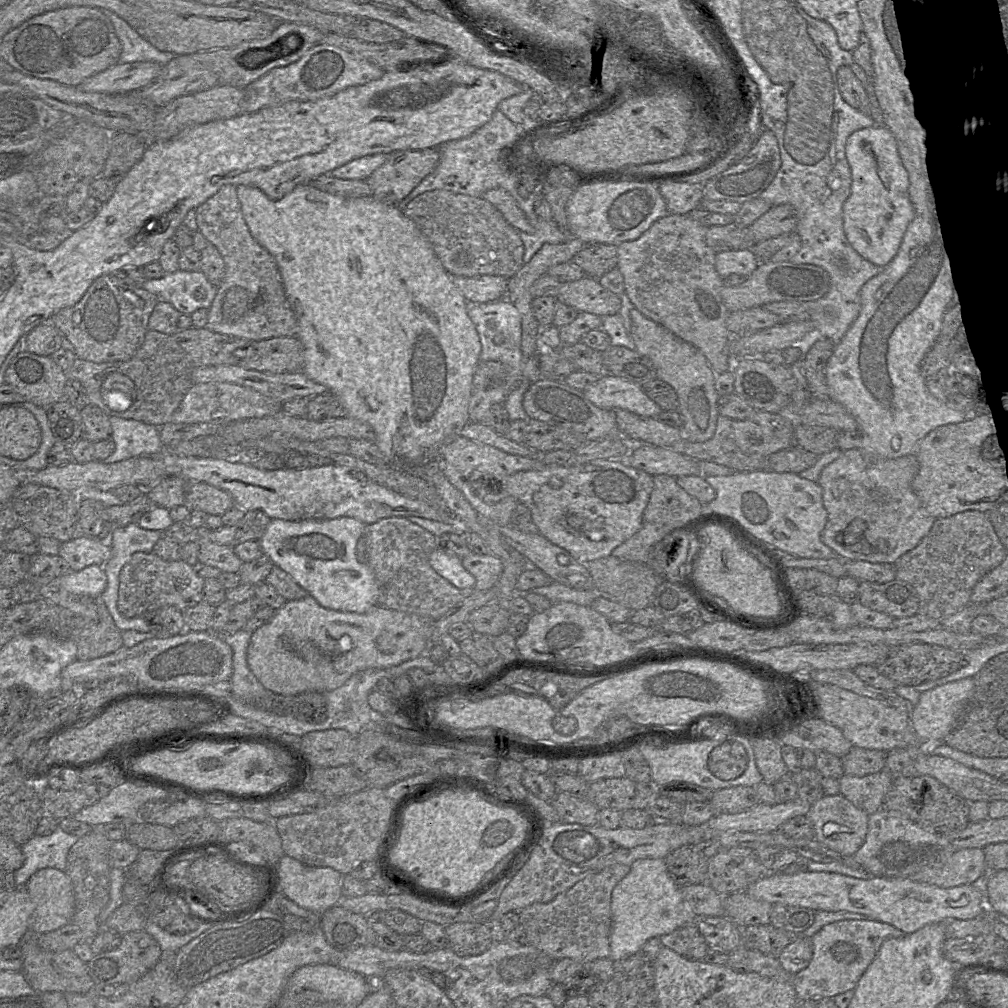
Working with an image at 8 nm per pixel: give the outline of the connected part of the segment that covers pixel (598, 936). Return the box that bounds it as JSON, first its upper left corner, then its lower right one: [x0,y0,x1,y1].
[519,864,630,965]

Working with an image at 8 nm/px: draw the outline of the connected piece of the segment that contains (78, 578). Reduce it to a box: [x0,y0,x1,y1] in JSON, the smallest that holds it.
[56,565,107,598]

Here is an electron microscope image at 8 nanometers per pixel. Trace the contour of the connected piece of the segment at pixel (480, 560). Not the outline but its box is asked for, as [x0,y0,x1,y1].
[461,553,504,591]

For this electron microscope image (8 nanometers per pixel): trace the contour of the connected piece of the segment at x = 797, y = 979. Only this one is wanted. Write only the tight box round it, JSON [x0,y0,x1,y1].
[792,920,904,1000]

